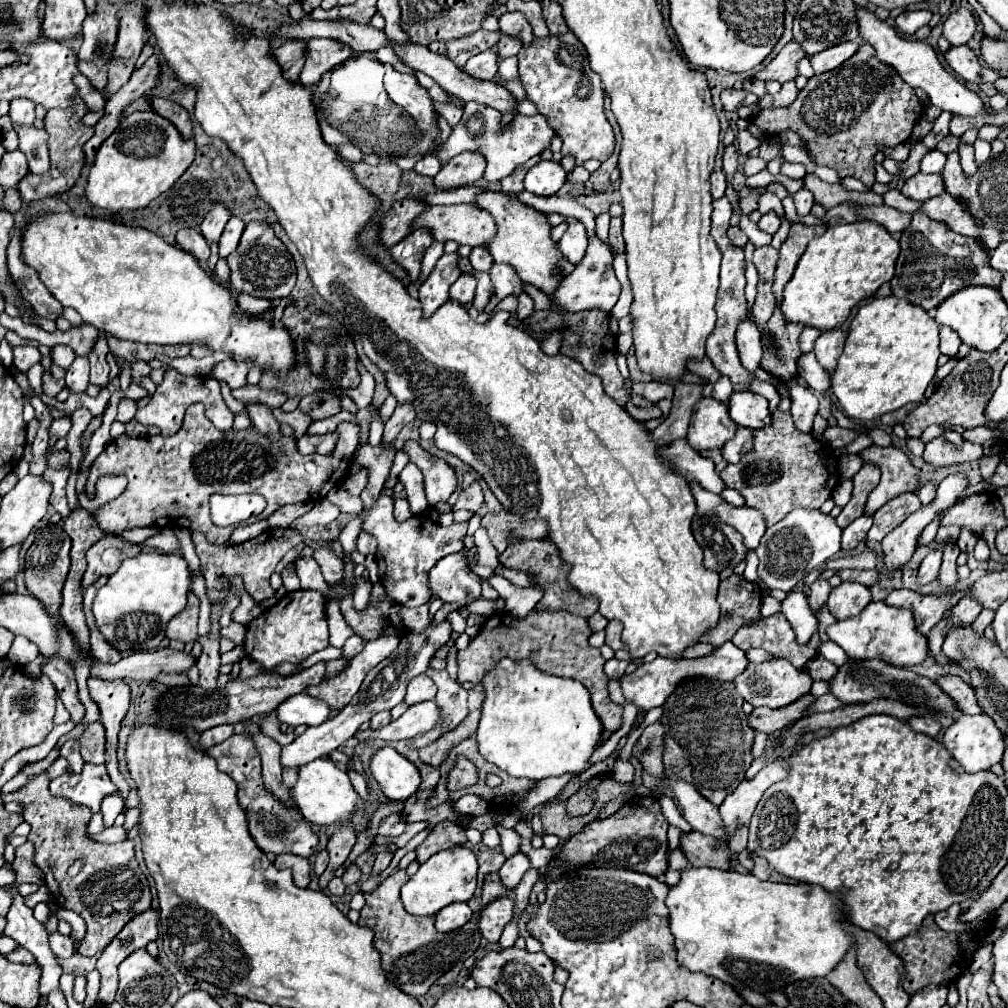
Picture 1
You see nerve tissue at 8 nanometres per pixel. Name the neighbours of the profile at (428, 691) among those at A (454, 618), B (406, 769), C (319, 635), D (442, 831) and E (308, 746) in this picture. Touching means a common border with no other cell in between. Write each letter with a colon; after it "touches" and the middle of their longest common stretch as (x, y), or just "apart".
A: apart
B: apart
C: apart
D: apart
E: touches (409, 682)

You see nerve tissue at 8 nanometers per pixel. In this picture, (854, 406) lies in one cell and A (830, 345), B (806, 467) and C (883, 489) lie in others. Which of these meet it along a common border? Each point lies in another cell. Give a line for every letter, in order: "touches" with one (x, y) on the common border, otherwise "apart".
A: touches (840, 354)
B: apart
C: apart

